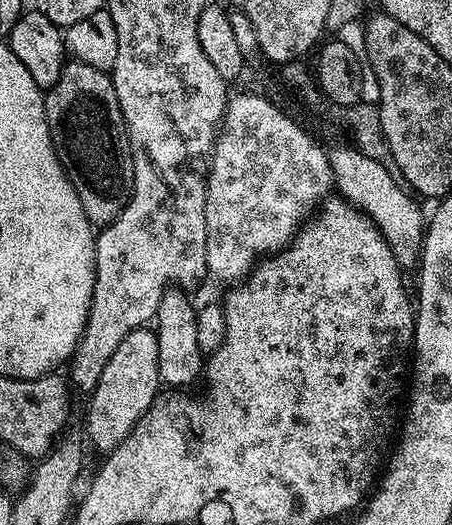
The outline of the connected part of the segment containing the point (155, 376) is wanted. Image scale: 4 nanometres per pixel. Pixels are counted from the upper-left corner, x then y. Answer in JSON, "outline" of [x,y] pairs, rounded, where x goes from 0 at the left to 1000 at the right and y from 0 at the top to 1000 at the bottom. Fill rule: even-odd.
{"outline":[[[305,623],[288,630],[250,680],[223,709],[223,726],[197,749],[201,770],[192,775],[192,829],[201,844],[226,863],[243,863],[268,848],[274,832],[299,813],[299,804],[334,775],[334,766],[354,750],[352,667],[341,629]]]}

